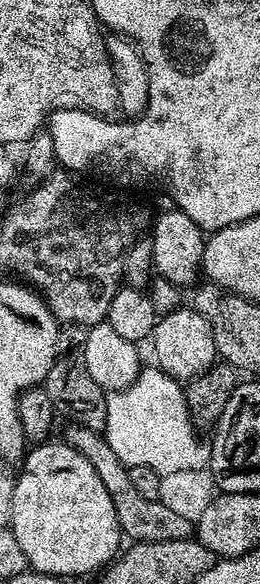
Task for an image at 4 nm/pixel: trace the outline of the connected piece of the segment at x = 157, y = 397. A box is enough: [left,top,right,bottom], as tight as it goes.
[104,368,208,475]

